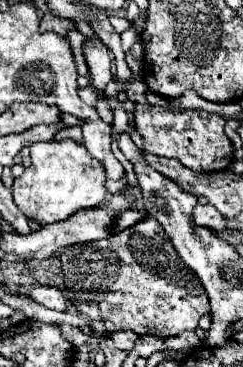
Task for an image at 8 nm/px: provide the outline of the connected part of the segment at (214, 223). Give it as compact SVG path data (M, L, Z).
M198 205L194 209L194 223L214 231L224 231L224 215L214 205Z

